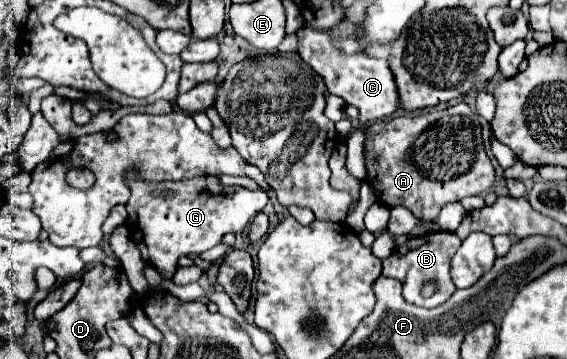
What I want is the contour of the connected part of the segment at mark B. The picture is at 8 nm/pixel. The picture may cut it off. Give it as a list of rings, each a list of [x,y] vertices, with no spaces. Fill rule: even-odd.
[[[428,232],[424,236],[416,236],[416,238],[408,238],[404,244],[396,246],[394,252],[382,262],[382,276],[390,276],[390,278],[406,278],[404,280],[404,300],[416,306],[424,306],[424,308],[434,308],[440,306],[442,302],[446,302],[456,286],[450,278],[450,260],[456,254],[456,250],[460,248],[460,238],[454,232]],[[426,280],[436,280],[440,282],[440,288],[436,290],[434,296],[430,298],[422,298],[420,296],[420,288]]]

